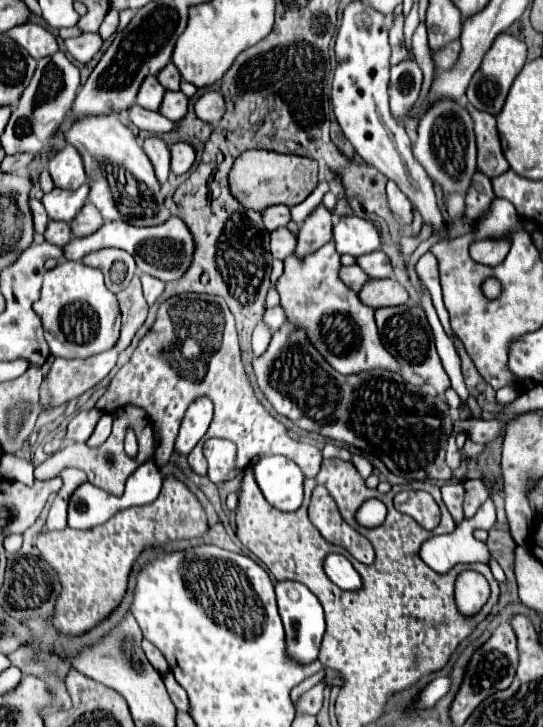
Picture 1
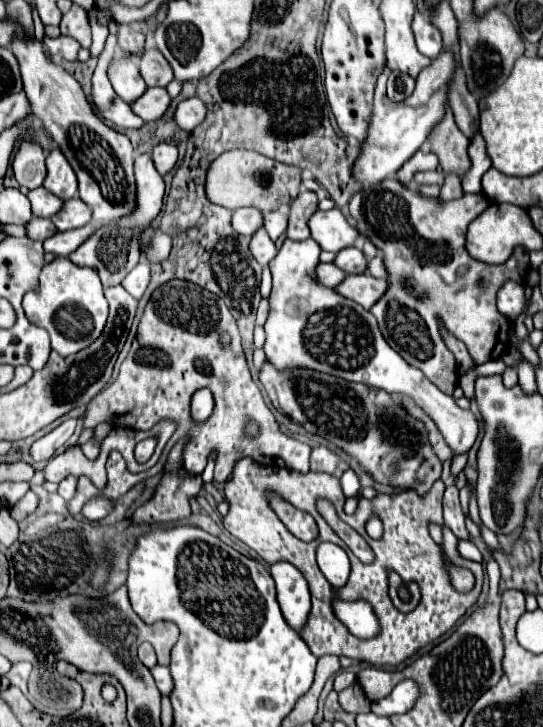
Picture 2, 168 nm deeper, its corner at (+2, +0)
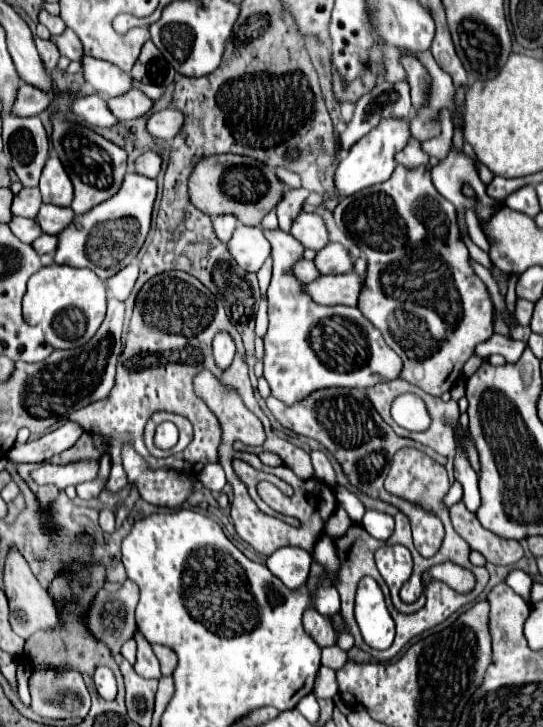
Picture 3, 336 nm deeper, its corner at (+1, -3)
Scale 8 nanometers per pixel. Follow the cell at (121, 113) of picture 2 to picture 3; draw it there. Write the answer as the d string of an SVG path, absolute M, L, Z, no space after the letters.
M86 95L86 97L76 99L70 105L70 111L77 120L91 129L97 127L110 128L118 123L106 105L106 99L102 99L100 95Z

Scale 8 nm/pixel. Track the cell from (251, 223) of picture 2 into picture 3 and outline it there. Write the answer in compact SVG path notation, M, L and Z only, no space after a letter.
M218 215L218 217L212 219L212 229L214 229L216 237L222 243L226 243L232 237L232 231L234 231L236 223L238 223L238 219L232 217L232 215Z

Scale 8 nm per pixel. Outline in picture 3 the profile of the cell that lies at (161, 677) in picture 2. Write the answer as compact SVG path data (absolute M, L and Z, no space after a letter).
M136 631L134 633L134 641L138 645L138 651L136 651L136 663L134 663L134 671L146 679L160 679L162 673L160 673L160 665L158 665L158 659L156 655L152 653L152 647L150 643L146 641L146 637Z

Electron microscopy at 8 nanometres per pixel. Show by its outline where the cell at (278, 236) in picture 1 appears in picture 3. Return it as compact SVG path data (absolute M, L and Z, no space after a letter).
M238 225L232 233L232 239L226 243L232 259L246 271L258 271L262 263L270 257L270 245L262 235L260 227Z

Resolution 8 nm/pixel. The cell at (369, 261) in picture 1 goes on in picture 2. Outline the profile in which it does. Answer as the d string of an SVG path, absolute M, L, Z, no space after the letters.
M351 246L351 248L345 248L337 254L335 258L335 264L345 270L347 274L361 274L367 270L367 258L363 254L363 250Z

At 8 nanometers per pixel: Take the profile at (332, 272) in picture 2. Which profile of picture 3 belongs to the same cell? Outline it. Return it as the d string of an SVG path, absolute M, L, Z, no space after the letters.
M300 259L300 261L292 267L292 275L296 275L296 279L298 279L300 283L310 283L310 281L314 281L316 277L320 277L318 269L314 267L314 263L312 263L312 261L306 261L306 259Z

